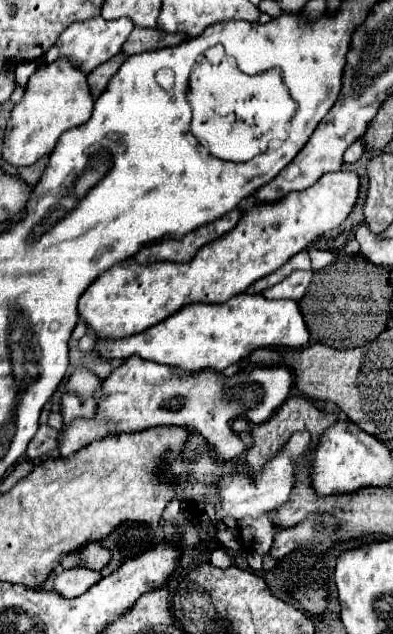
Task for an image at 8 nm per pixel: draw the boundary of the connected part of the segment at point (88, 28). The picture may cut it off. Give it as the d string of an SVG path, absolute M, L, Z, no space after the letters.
M94 17L94 19L88 19L88 21L74 21L64 33L60 33L56 45L50 47L48 53L44 55L44 61L54 63L60 57L66 57L76 69L90 73L92 69L96 69L98 65L110 61L114 55L120 53L120 47L124 45L124 41L128 39L132 29L134 29L134 25L126 17L114 19L114 21L106 21L102 17Z

